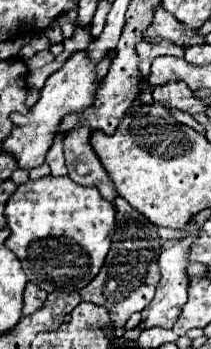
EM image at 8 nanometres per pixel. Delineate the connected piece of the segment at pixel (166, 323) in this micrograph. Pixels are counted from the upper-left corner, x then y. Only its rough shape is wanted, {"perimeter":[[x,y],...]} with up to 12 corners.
{"perimeter":[[195,235],[165,241],[161,281],[139,329],[171,329],[187,299]]}

